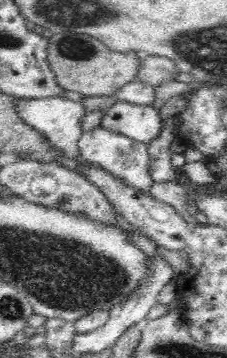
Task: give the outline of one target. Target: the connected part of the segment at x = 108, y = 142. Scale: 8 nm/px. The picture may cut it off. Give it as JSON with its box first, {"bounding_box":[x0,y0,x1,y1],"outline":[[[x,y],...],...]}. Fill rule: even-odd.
{"bounding_box":[78,126,154,197],"outline":[[[100,126],[92,131],[83,132],[78,141],[82,157],[90,163],[96,163],[136,191],[150,197],[150,189],[154,185],[154,178],[150,174],[149,144],[134,140],[124,134]]]}

